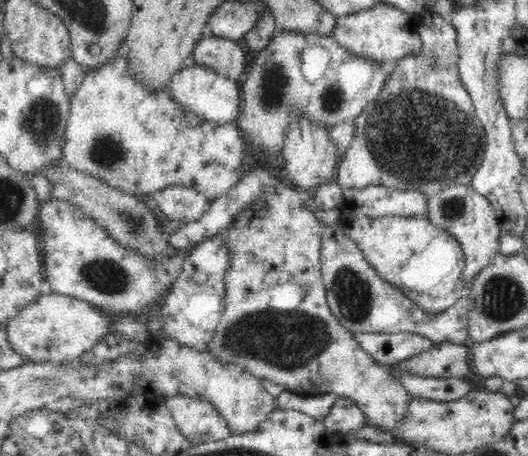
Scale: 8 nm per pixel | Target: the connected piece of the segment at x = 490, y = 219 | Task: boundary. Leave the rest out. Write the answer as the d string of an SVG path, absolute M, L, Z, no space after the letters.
M458 185L427 197L427 213L425 216L436 227L447 231L461 243L465 255L462 277L465 287L468 289L472 285L472 279L499 253L502 229L491 203L483 195L474 191L472 185Z

